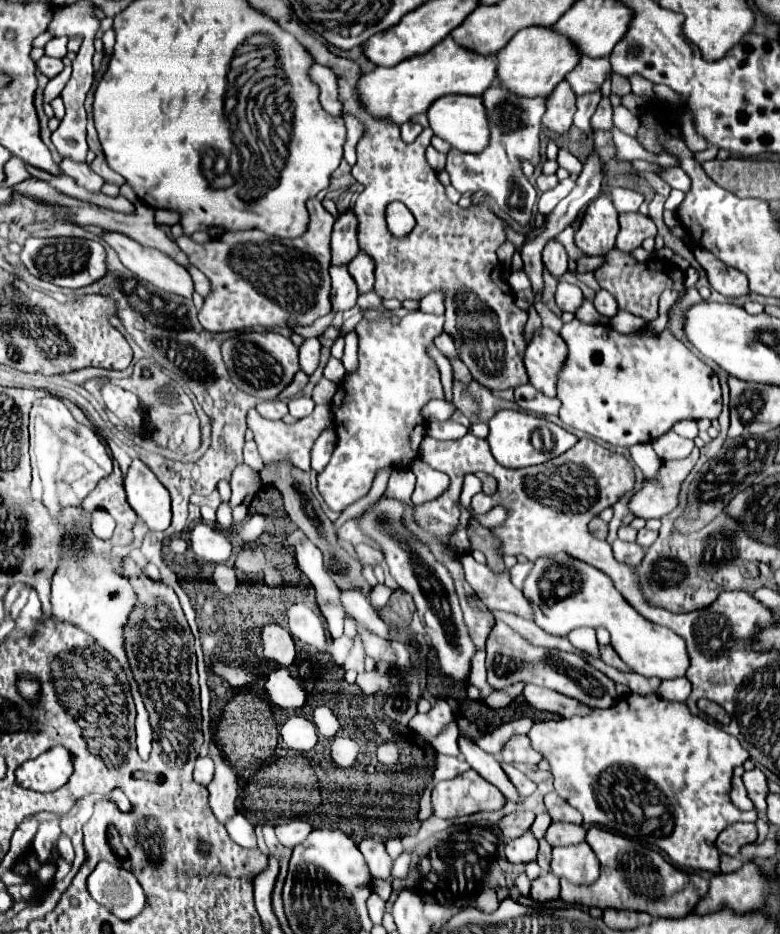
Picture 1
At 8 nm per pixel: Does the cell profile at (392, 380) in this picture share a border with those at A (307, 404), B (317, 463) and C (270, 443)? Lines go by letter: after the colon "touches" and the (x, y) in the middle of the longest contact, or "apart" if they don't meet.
A: apart
B: touches (331, 453)
C: touches (332, 414)

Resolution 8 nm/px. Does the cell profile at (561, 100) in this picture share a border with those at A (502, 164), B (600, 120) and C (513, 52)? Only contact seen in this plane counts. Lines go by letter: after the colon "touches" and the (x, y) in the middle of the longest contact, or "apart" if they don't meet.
A: touches (542, 114)
B: apart
C: touches (554, 88)

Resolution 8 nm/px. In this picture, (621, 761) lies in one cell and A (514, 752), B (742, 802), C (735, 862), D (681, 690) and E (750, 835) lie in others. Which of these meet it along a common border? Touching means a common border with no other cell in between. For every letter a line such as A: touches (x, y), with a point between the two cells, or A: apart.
A: touches (533, 747)
B: touches (730, 798)
C: touches (719, 863)
D: touches (669, 699)
E: touches (722, 830)

